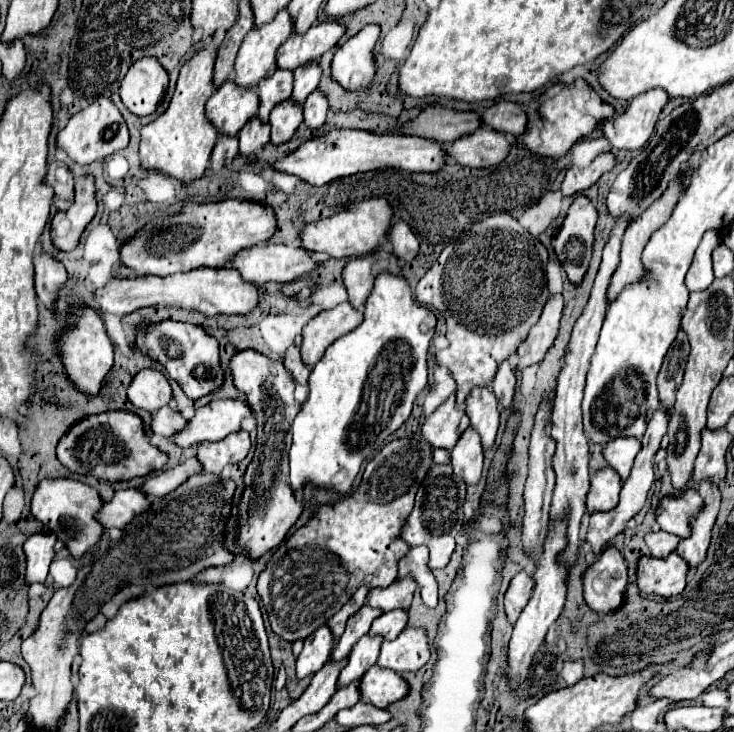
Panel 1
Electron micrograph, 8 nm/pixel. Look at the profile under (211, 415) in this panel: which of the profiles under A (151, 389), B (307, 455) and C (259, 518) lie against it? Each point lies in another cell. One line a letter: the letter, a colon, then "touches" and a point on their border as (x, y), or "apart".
A: apart
B: apart
C: touches (249, 406)

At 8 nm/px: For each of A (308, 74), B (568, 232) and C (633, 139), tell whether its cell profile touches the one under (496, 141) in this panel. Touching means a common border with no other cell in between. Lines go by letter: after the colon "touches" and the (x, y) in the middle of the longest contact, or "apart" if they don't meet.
A: apart
B: apart
C: apart

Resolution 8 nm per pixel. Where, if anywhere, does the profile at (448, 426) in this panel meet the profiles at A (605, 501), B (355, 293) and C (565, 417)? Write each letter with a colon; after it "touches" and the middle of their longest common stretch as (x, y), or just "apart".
A: apart
B: apart
C: apart

